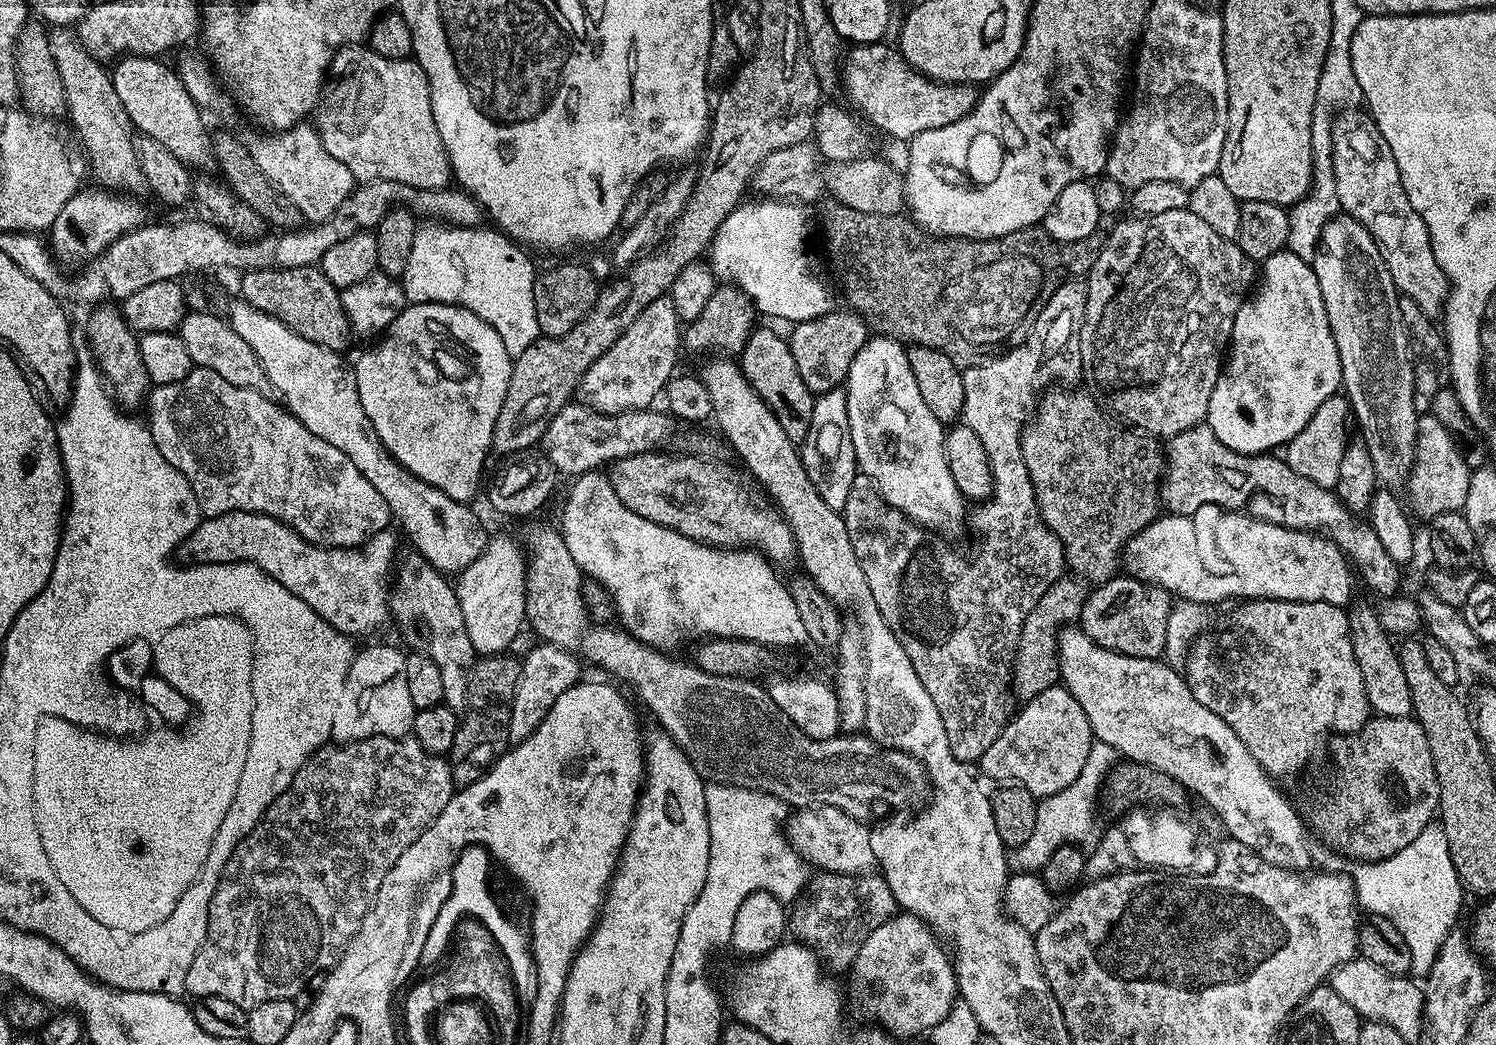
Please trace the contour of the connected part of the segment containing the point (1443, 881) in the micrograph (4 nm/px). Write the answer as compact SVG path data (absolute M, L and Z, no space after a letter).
M1428 824L1426 830L1422 830L1414 842L1410 842L1410 846L1402 846L1402 850L1385 860L1345 858L1327 846L1315 849L1314 860L1317 865L1327 866L1333 872L1343 872L1352 878L1357 901L1365 909L1372 908L1368 910L1375 915L1385 916L1398 926L1406 938L1406 946L1410 946L1412 972L1417 977L1427 977L1438 958L1442 942L1457 925L1455 922L1460 916L1460 903L1466 897L1466 889L1450 858L1443 824Z

